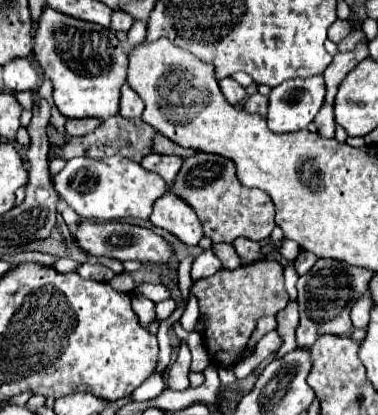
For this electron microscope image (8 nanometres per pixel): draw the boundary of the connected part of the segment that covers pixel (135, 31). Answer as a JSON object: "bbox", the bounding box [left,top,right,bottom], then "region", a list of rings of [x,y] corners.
{"bbox":[126,21,146,53],"region":[[[134,21],[132,29],[128,31],[128,47],[126,47],[126,51],[130,53],[134,47],[144,43],[144,37],[146,37],[146,25],[140,23],[140,21]]]}

